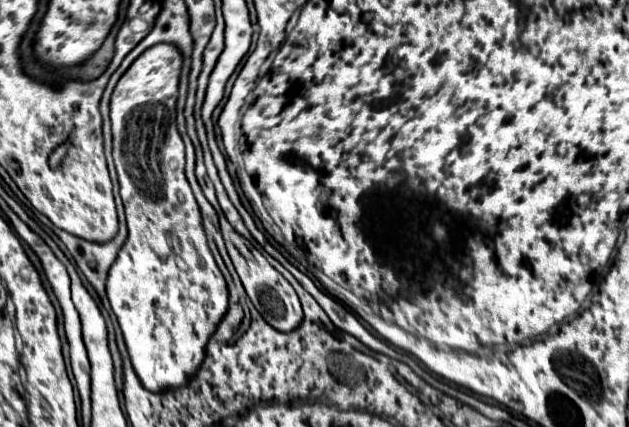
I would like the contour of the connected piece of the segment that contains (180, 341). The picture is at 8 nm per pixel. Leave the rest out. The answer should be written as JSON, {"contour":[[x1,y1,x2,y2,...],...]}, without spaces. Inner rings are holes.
{"contour":[[161,42,147,48,121,76,111,94,111,126,113,126,113,158,125,204,129,238,117,254,107,274,107,298,121,326,127,352,135,374,145,390,163,394,169,388,185,388,199,372,209,338,229,310,227,282,213,258,203,228,203,216,193,190,185,178,185,144,175,122,175,100,179,94,179,76,183,54,175,44],[177,256,185,266,177,266]]}

